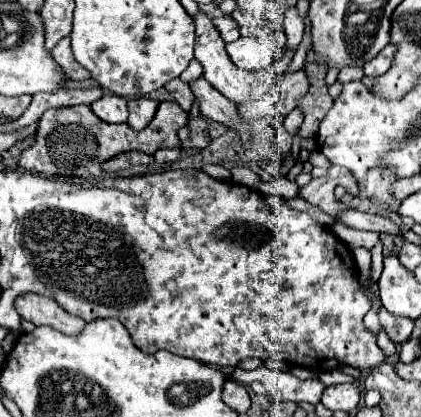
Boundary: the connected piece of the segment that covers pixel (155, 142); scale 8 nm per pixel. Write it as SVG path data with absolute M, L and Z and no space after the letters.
M163 101L149 123L149 127L141 131L133 131L127 123L111 125L97 115L93 115L89 105L77 107L61 107L49 109L43 113L37 131L33 135L35 143L19 155L17 167L41 177L73 177L73 179L89 179L89 177L103 177L103 163L115 155L127 151L143 151L153 155L157 149L163 147L181 147L181 139L177 131L189 123L189 115L175 103Z

